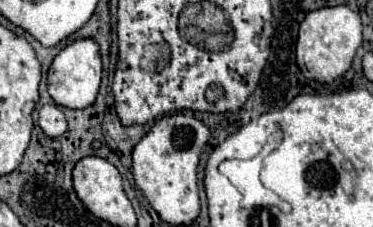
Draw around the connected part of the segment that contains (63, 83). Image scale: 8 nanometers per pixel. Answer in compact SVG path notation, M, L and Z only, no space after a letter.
M81 38L67 44L53 60L47 76L47 92L55 104L65 108L87 108L95 102L101 84L101 52L93 38Z

